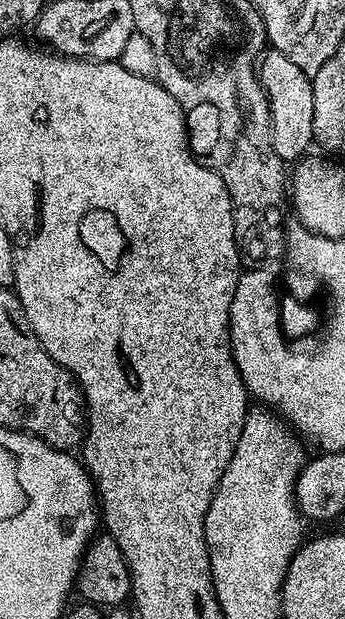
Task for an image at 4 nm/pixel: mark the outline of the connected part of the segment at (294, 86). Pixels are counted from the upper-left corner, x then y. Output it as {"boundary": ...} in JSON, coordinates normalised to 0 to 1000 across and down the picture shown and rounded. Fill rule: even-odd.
{"boundary":[[[777,81],[748,99],[754,137],[777,152],[783,197],[788,199],[788,234],[806,255],[826,262],[858,262],[907,237],[910,228],[910,145],[904,124],[893,123],[829,87]]]}

